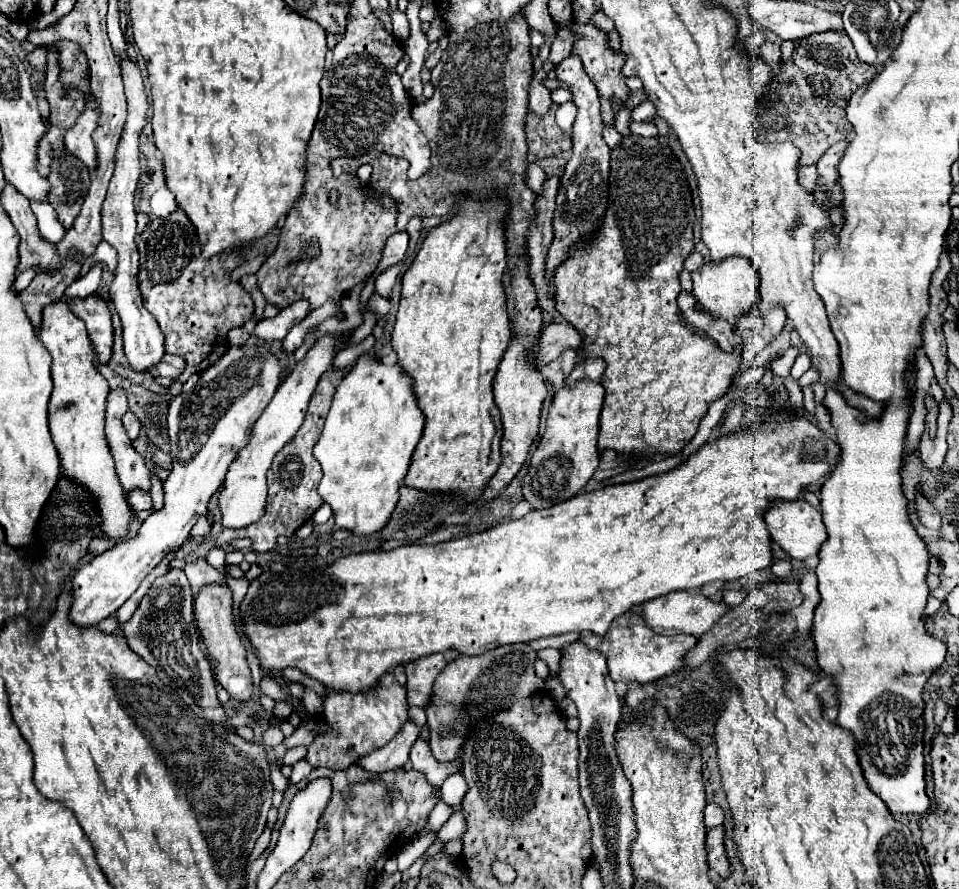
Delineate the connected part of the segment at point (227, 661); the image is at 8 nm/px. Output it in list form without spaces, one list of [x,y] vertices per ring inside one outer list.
[[[211,583],[205,585],[197,597],[195,597],[195,621],[199,627],[199,637],[205,645],[205,653],[209,661],[213,663],[213,677],[215,681],[229,693],[233,701],[245,703],[253,695],[253,681],[251,681],[251,671],[247,665],[247,651],[241,645],[241,639],[237,635],[235,623],[233,623],[233,593],[227,585],[221,583]]]

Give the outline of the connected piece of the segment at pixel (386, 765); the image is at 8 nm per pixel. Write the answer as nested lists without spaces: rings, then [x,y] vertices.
[[[407,721],[405,729],[385,747],[375,749],[373,753],[361,757],[355,765],[369,771],[369,773],[385,773],[397,767],[403,767],[409,761],[409,751],[419,735],[419,729]]]

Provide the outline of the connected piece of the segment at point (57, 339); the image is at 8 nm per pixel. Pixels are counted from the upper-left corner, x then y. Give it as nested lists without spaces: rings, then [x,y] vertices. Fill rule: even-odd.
[[[55,301],[43,307],[39,341],[45,345],[53,359],[49,427],[61,457],[63,473],[83,485],[93,495],[93,499],[97,501],[101,529],[105,531],[105,537],[119,543],[129,533],[131,509],[123,497],[123,489],[115,475],[113,455],[109,443],[105,441],[105,403],[109,395],[109,385],[93,365],[93,347],[87,337],[85,323],[71,313],[65,301]]]

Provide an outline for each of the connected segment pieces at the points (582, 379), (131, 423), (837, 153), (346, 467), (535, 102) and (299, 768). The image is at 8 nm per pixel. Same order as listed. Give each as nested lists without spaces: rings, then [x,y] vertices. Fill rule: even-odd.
[[[583,357],[565,377],[561,389],[553,395],[553,403],[547,415],[547,429],[531,457],[529,471],[523,479],[523,495],[533,509],[547,509],[563,503],[577,495],[599,463],[597,435],[599,435],[599,413],[603,407],[603,385],[601,375],[605,371],[601,357]],[[599,379],[599,381],[591,381]]]
[[[127,411],[127,413],[123,415],[123,427],[125,427],[125,431],[127,431],[127,435],[129,435],[131,439],[137,439],[139,437],[141,423],[139,423],[139,419],[137,419],[131,411]]]
[[[839,141],[837,145],[831,145],[831,149],[817,161],[817,165],[815,165],[817,173],[819,173],[817,181],[823,187],[829,187],[829,185],[835,183],[835,179],[837,179],[837,163],[841,161],[843,151],[847,149],[847,143],[849,141]]]
[[[363,353],[357,357],[351,371],[343,377],[341,385],[333,395],[329,415],[325,419],[325,429],[317,441],[313,455],[323,469],[323,479],[319,483],[319,495],[331,505],[335,525],[341,529],[351,529],[355,535],[371,535],[383,529],[389,521],[393,507],[399,499],[399,487],[407,475],[411,455],[421,439],[425,425],[425,415],[417,405],[413,393],[413,381],[407,377],[399,363],[383,365],[379,357]]]
[[[543,67],[541,73],[537,73],[531,81],[531,89],[529,89],[529,109],[533,113],[547,113],[551,107],[551,91],[547,87],[543,87],[543,79],[547,77],[547,67]]]
[[[297,761],[297,763],[293,765],[291,783],[299,783],[299,781],[303,781],[311,771],[313,771],[313,767],[311,767],[311,765],[307,765],[307,761]]]

